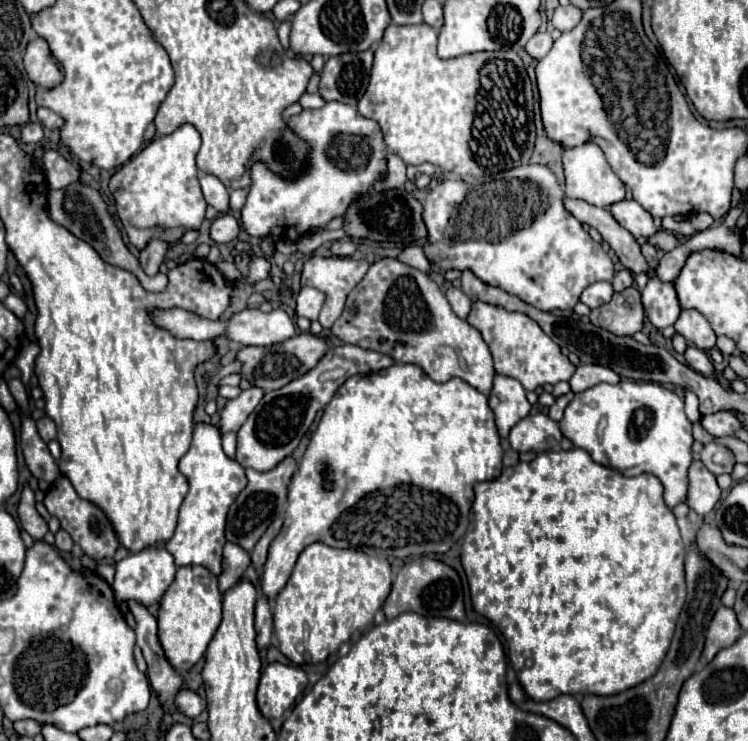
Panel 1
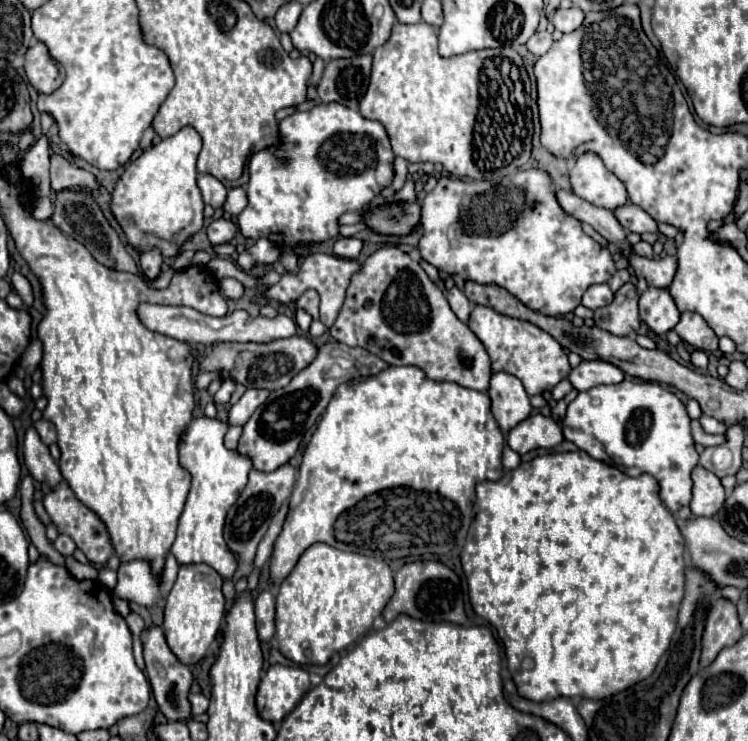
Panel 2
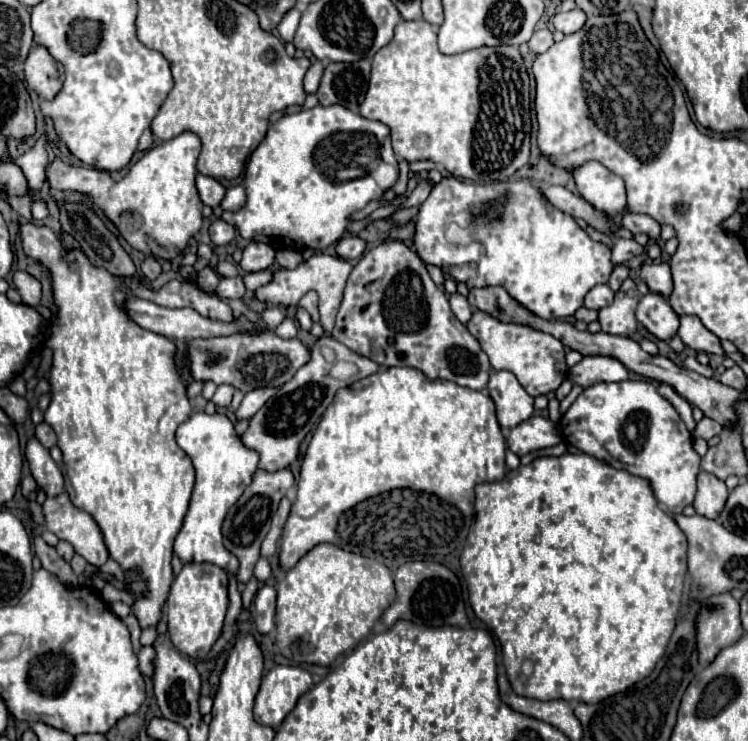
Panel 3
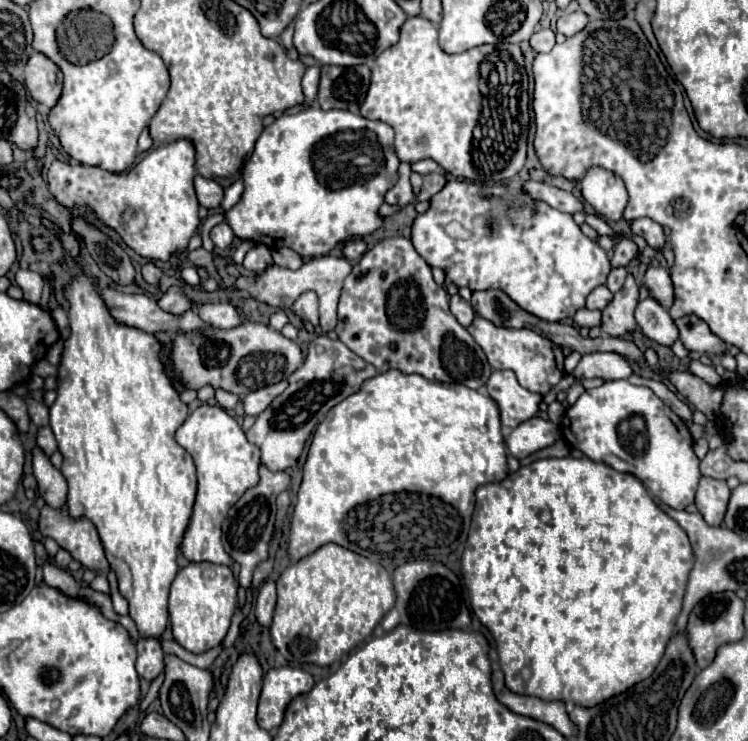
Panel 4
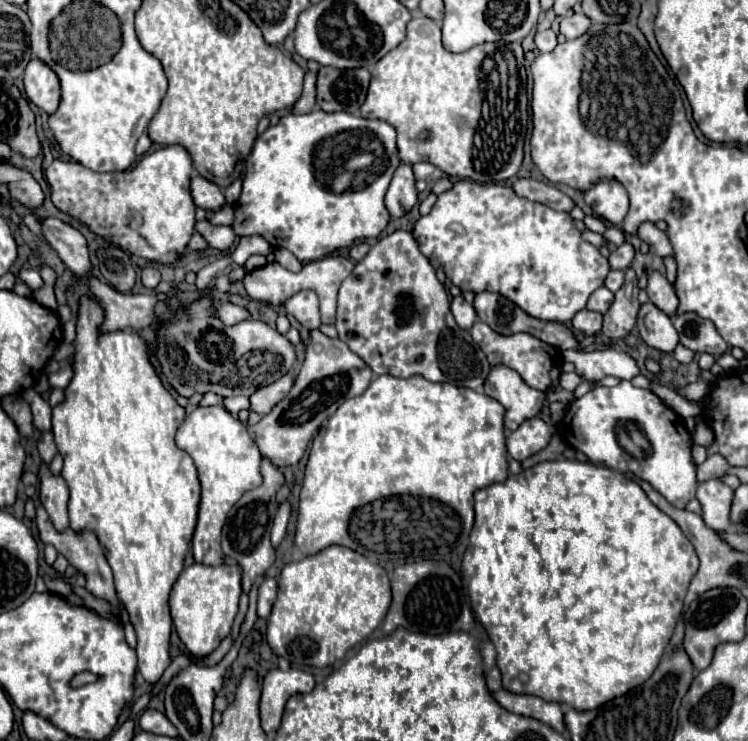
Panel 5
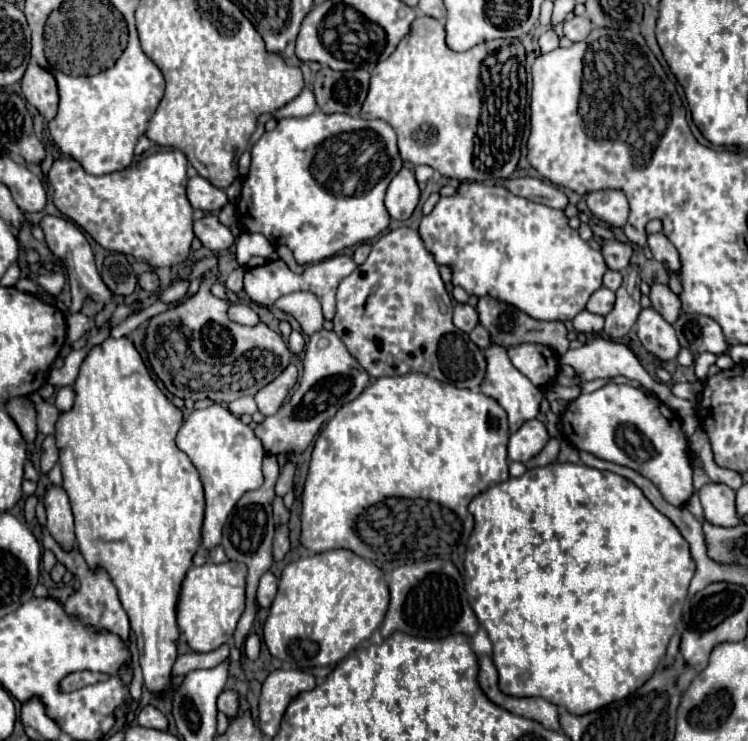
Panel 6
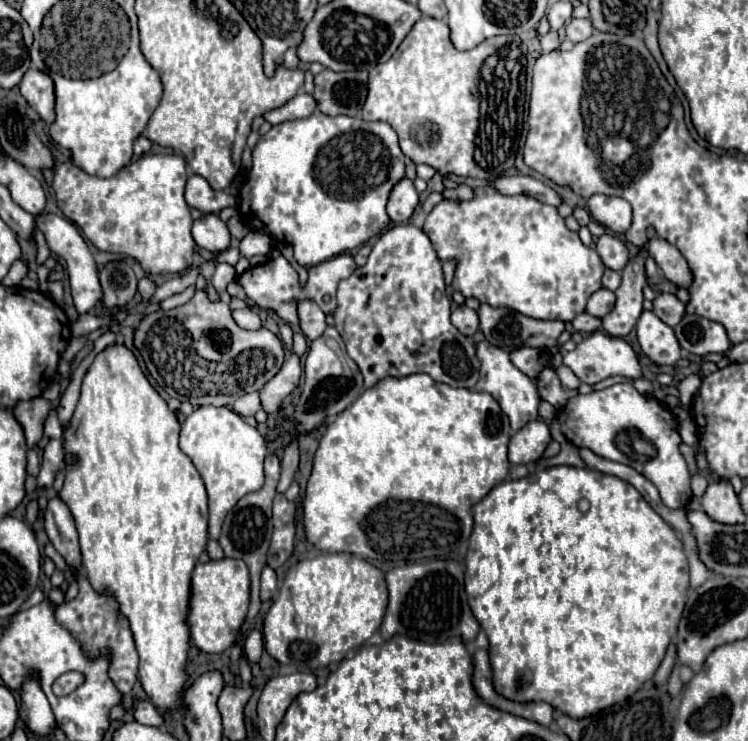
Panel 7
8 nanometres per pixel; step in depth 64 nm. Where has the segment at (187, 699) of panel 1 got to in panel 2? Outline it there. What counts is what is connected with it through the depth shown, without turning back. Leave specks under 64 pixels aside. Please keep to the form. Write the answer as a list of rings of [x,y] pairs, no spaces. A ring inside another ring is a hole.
[[[192,692],[192,694],[190,694],[190,703],[192,714],[200,715],[207,712],[210,701],[200,692]]]

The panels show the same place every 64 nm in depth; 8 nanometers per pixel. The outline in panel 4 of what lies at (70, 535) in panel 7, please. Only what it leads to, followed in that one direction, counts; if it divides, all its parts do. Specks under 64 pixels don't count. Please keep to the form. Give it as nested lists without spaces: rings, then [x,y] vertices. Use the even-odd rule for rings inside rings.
[[[34,450],[34,476],[38,480],[38,494],[40,498],[54,510],[60,510],[66,504],[68,482],[64,480],[62,472],[50,464],[50,458]]]

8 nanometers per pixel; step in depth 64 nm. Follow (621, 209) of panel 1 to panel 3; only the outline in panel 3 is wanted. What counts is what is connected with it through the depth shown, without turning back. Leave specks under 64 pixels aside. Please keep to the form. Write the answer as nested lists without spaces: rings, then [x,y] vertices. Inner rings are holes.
[[[624,212],[624,218],[622,218],[622,226],[628,228],[632,234],[648,234],[648,238],[652,242],[658,242],[660,238],[660,224],[656,220],[652,220],[650,216],[644,216],[644,214],[630,214],[630,212]]]

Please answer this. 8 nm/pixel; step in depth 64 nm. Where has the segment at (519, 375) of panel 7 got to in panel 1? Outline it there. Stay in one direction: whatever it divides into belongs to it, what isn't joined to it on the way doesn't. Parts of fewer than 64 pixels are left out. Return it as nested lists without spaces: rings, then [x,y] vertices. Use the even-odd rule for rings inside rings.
[[[498,374],[494,376],[494,388],[490,392],[490,408],[496,416],[500,436],[506,438],[510,428],[526,418],[532,406],[526,400],[526,390],[516,378]]]

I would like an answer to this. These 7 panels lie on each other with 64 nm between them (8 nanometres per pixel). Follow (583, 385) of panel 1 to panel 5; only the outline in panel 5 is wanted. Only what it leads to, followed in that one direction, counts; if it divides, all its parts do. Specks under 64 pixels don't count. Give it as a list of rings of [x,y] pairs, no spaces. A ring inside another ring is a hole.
[[[614,346],[602,350],[566,350],[566,362],[576,366],[576,374],[586,380],[602,380],[604,376],[618,376],[622,380],[632,380],[640,376],[640,368],[636,360],[628,352],[620,352]]]

